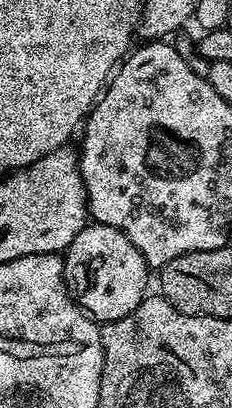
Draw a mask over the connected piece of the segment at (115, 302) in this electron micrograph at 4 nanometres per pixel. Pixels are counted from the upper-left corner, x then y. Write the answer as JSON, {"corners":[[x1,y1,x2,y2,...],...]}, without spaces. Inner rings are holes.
{"corners":[[88,223,63,257,63,276,68,290,84,313,99,323,121,319,143,302,149,293,147,273,149,266,141,251,137,251,127,236,112,225]]}

